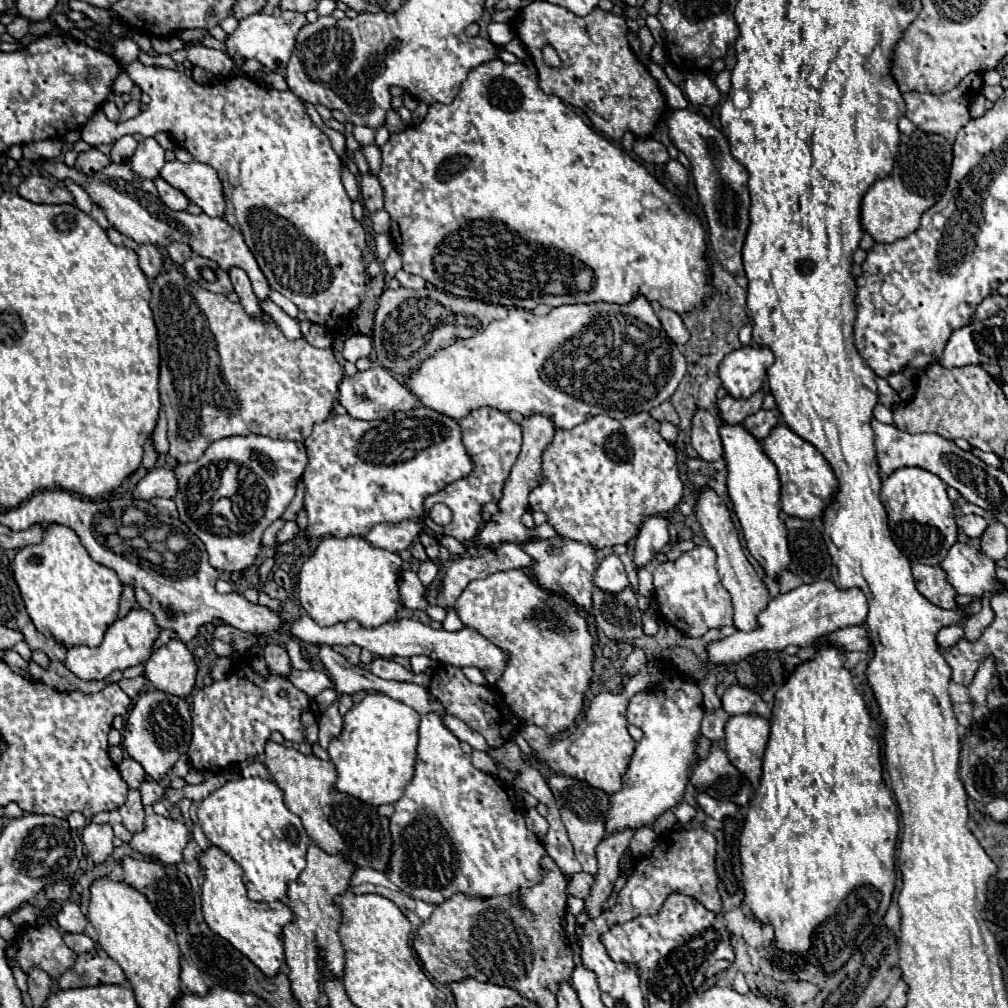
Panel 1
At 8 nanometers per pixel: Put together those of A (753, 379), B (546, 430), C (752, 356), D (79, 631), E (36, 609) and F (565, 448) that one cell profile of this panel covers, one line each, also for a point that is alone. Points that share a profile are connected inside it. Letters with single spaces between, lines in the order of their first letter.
A C
B
D E
F

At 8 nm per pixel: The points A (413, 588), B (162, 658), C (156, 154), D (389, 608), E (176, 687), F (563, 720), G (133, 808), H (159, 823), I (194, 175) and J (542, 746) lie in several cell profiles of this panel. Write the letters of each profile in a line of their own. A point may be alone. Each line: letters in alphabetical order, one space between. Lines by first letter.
A
B E
C
D
F
G
H
I
J

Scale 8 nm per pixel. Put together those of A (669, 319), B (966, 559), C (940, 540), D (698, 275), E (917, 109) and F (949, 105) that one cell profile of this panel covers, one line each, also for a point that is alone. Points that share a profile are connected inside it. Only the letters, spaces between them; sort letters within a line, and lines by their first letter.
A
B
C
D
E F

